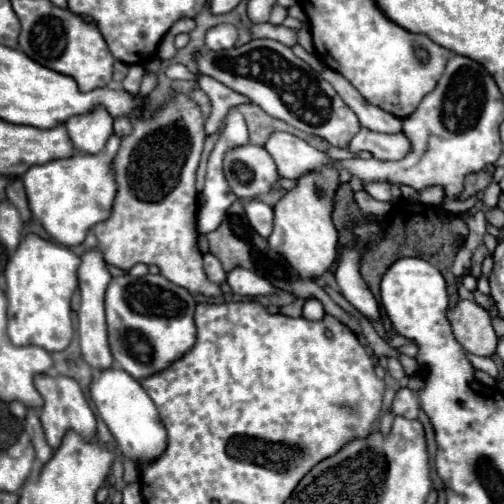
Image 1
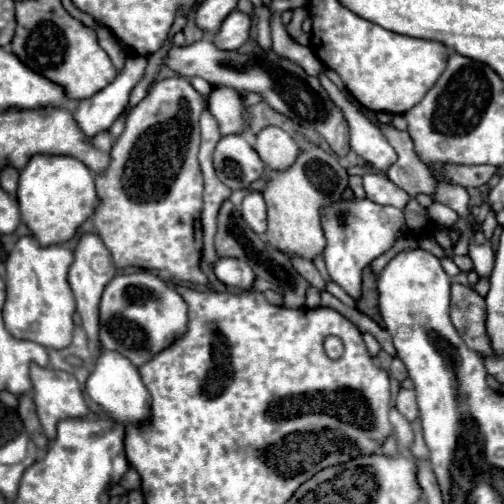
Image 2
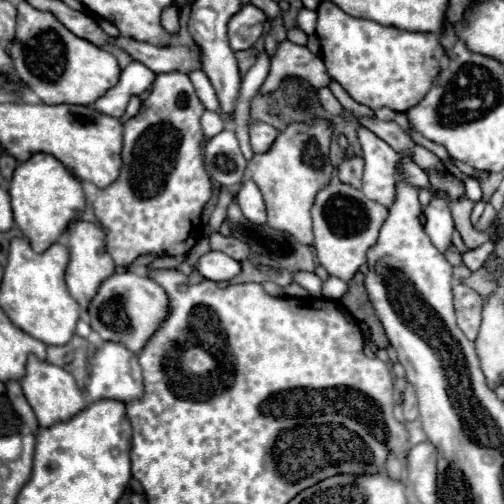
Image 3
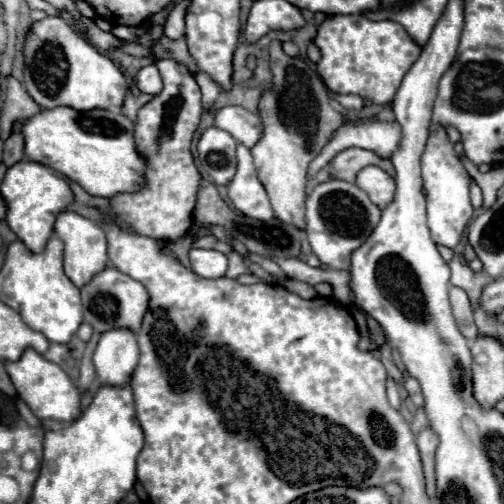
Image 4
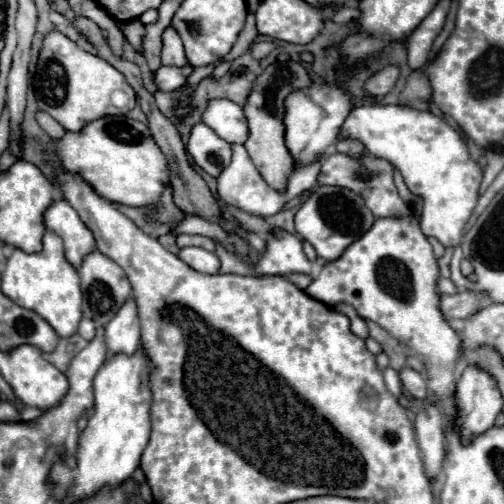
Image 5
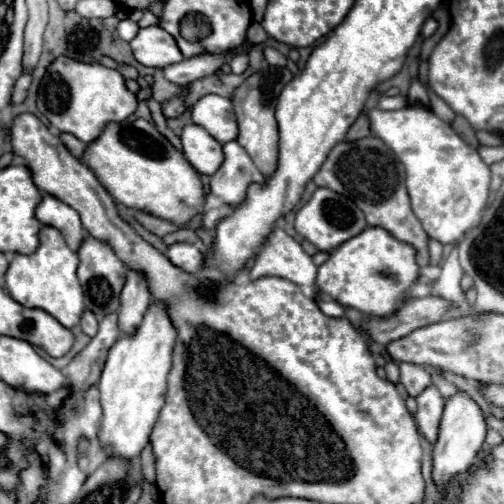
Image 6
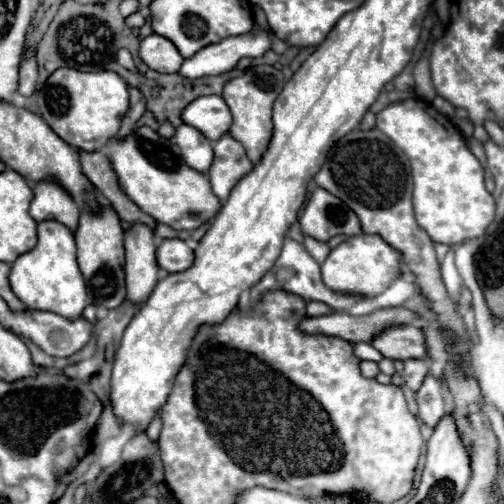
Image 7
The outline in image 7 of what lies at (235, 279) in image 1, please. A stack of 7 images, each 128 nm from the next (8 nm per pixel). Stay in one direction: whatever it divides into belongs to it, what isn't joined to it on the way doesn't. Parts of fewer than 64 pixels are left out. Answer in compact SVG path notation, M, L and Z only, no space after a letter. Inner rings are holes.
M162 240L156 260L168 272L182 272L194 264L194 250L184 240Z

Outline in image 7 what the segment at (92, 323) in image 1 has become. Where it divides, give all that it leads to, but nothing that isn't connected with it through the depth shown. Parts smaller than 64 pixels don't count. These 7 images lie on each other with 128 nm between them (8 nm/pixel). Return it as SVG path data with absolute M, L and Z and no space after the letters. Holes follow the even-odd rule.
M44 180L34 186L34 200L30 204L30 216L36 222L58 220L60 224L70 228L70 232L76 232L80 208L68 196L68 192L62 190L56 182Z

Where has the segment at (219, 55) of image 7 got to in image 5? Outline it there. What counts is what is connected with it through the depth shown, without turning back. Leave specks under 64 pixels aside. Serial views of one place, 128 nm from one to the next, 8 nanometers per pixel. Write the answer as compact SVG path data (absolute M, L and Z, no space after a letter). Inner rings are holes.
M160 66L154 74L154 84L162 92L172 92L178 90L186 84L186 78L192 74L190 66L184 68L174 68L174 66Z

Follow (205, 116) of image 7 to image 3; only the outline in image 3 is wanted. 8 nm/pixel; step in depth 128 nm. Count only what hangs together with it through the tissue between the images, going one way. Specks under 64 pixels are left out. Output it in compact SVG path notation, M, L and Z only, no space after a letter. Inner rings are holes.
M202 70L190 72L188 76L190 76L190 78L194 78L194 80L192 80L192 84L194 84L196 94L198 94L200 102L204 104L204 108L208 108L208 110L214 110L214 112L222 114L222 112L220 112L220 104L218 104L218 100L216 100L216 92L214 92L214 88L212 88L212 84L210 84L208 76L206 76ZM250 122L250 144L254 154L268 152L270 146L274 144L278 136L278 130L270 124L260 124L260 122Z

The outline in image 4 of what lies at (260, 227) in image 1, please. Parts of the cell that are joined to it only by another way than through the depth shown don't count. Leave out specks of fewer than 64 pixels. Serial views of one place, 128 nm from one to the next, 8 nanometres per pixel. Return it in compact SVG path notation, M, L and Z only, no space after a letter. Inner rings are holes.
M238 144L238 170L234 180L228 184L228 196L244 216L256 220L272 218L270 200L256 176L252 154L244 144Z

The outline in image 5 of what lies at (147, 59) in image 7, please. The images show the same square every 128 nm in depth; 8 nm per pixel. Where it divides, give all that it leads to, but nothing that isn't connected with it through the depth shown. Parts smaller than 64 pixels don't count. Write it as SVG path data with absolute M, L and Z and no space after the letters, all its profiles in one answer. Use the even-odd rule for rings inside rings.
M140 20L126 22L124 28L122 28L122 32L124 32L124 38L126 38L126 40L136 48L136 50L140 50L142 36L144 36L144 24L142 24ZM168 26L164 30L162 42L164 42L164 48L162 48L162 64L164 66L186 66L188 64L188 60L184 56L182 40L174 28Z

